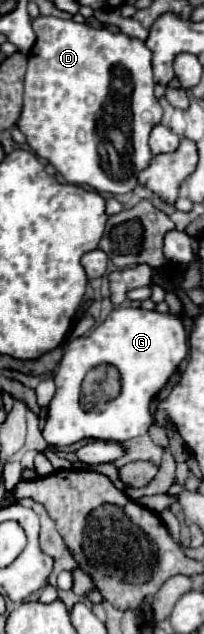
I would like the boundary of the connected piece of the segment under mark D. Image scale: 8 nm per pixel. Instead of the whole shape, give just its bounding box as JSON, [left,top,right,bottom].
[18,17,162,195]

